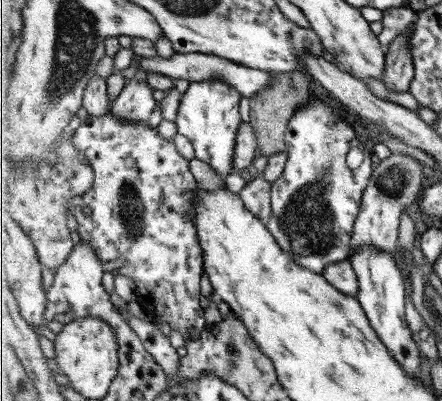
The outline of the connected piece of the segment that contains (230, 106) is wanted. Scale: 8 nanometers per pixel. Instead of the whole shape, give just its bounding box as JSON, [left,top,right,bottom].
[176,78,242,177]

